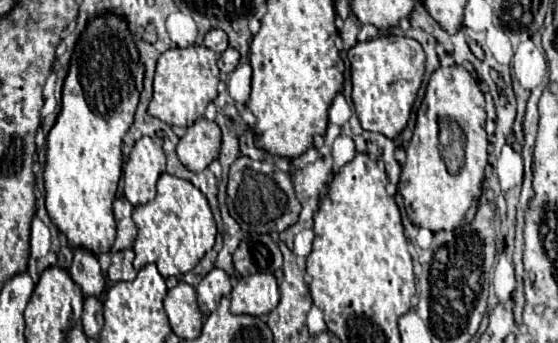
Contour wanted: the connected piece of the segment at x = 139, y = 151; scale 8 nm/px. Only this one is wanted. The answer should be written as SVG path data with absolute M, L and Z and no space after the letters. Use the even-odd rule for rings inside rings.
M149 136L135 142L123 168L125 198L133 204L145 204L155 198L155 182L165 172L165 154Z

